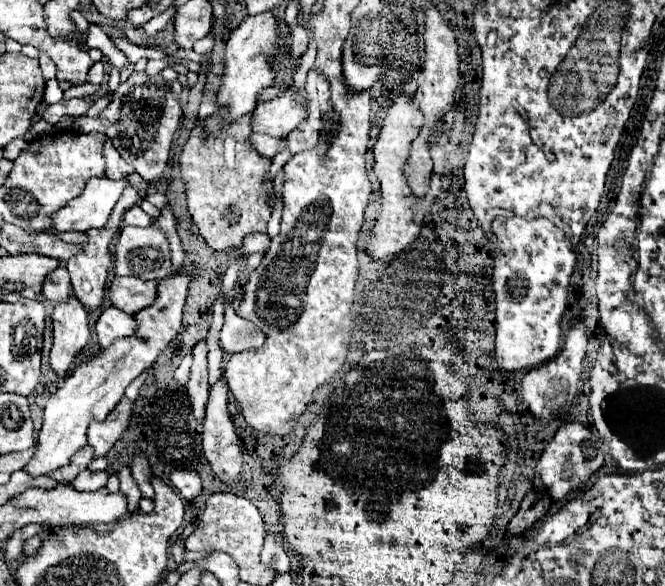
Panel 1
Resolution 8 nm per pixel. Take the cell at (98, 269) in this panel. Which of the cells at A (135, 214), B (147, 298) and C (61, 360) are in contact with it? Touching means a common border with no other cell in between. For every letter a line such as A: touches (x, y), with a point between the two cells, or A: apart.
A: touches (126, 211)
B: touches (106, 288)
C: touches (80, 302)

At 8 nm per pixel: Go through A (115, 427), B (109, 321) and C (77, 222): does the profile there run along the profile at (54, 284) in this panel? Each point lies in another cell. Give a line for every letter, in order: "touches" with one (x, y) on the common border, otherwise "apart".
A: apart
B: apart
C: apart

